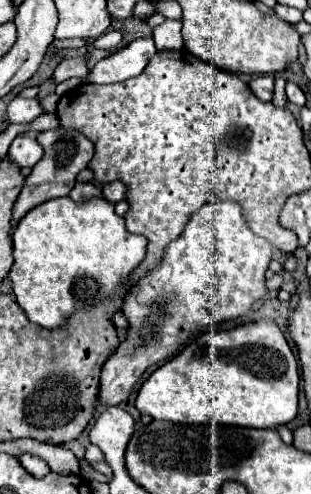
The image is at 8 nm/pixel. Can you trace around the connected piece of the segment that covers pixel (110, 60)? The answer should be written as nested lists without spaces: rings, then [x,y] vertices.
[[[152,38],[134,40],[126,48],[96,62],[96,66],[90,70],[90,82],[112,84],[134,78],[146,68],[148,60],[154,54],[156,54],[156,46]]]

